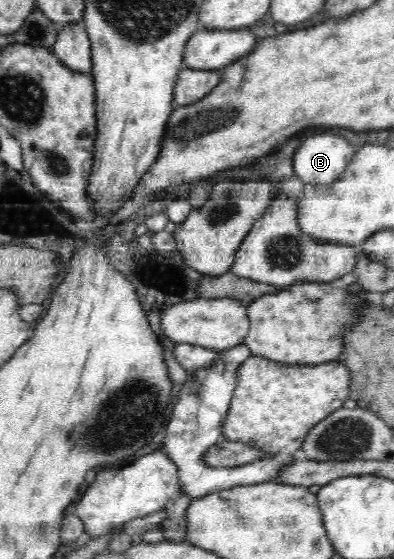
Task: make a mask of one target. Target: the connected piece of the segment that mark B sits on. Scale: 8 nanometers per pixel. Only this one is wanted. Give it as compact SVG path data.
M323 132L305 138L294 154L295 174L311 185L335 182L353 160L357 147L341 136Z

